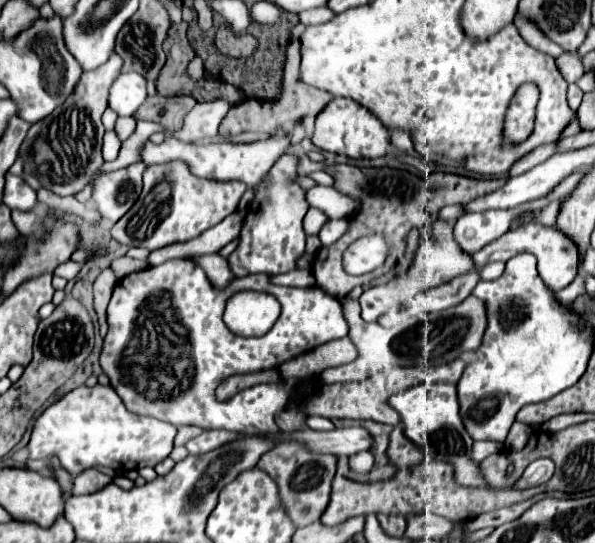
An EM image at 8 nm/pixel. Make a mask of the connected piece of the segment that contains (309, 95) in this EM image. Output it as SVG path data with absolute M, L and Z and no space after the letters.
M296 25L290 31L290 43L286 47L286 61L284 61L284 75L282 75L282 93L276 101L258 101L258 99L244 99L242 103L230 107L228 115L222 119L218 133L222 137L226 135L236 135L240 131L258 131L258 133L266 133L272 135L272 131L276 131L278 127L282 127L288 121L296 121L302 119L306 115L318 115L324 105L332 99L330 93L320 91L316 87L304 85L298 81L298 67L300 67L300 35L304 31L304 25Z

